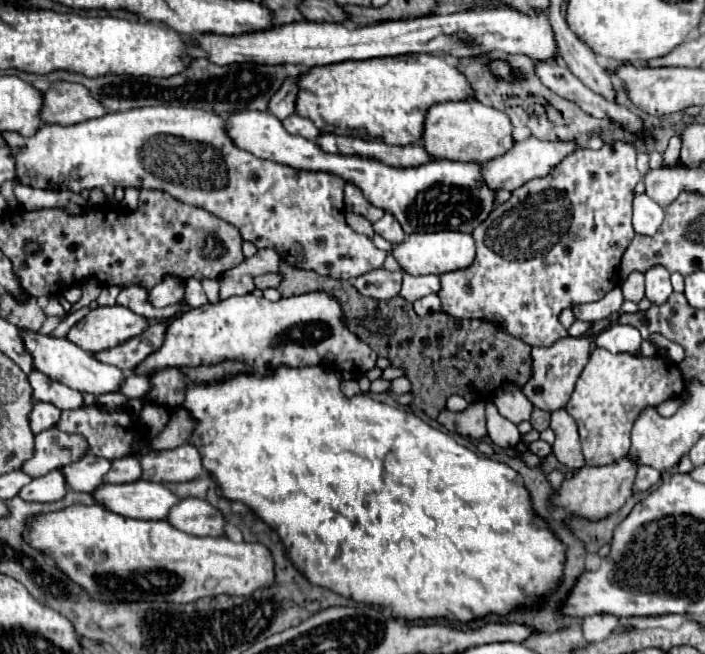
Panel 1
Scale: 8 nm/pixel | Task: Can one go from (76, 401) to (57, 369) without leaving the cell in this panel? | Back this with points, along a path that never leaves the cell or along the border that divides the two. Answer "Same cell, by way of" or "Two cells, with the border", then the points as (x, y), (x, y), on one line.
Two cells, with the border (33, 370), (40, 371), (47, 377), (59, 381), (59, 383), (63, 383), (63, 385), (67, 385), (67, 387), (80, 391), (83, 394)

